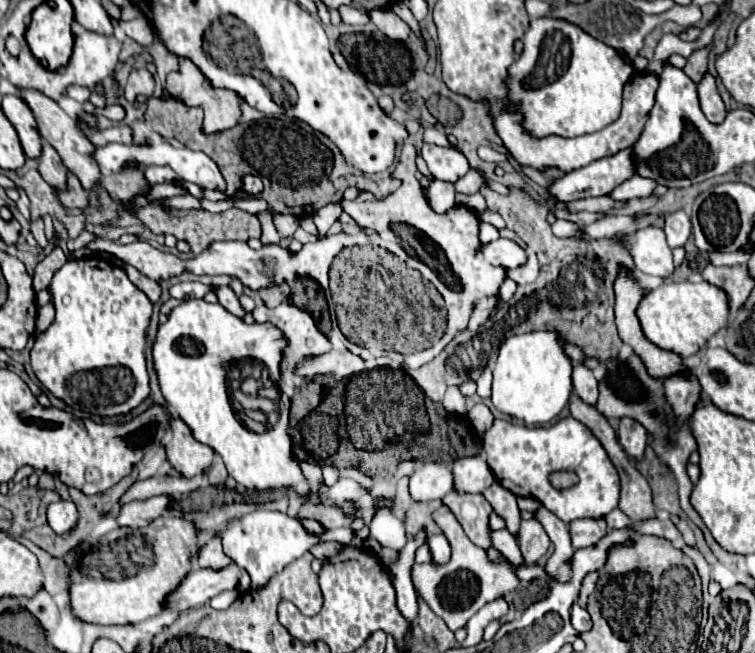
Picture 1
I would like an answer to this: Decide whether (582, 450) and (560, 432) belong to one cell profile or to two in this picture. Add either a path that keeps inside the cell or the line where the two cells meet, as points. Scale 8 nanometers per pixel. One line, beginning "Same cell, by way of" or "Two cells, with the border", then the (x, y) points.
Same cell, by way of (580, 449)

